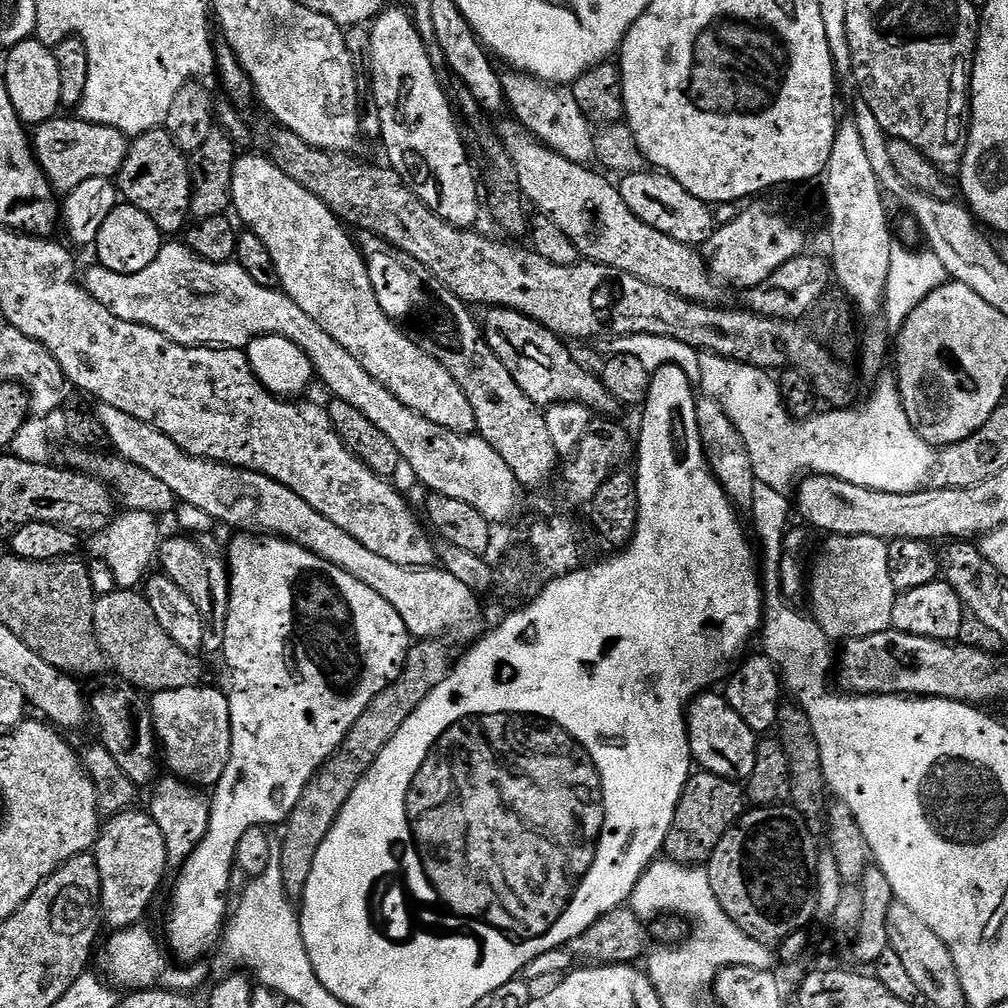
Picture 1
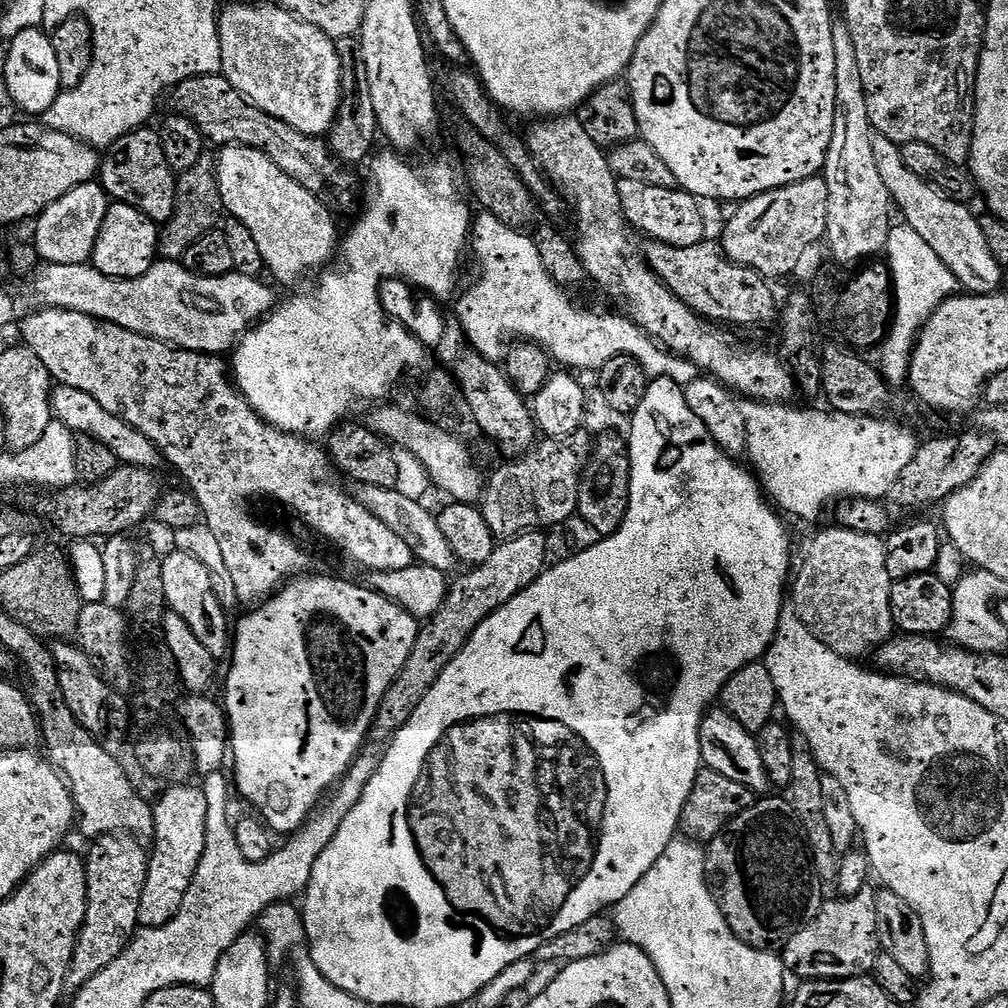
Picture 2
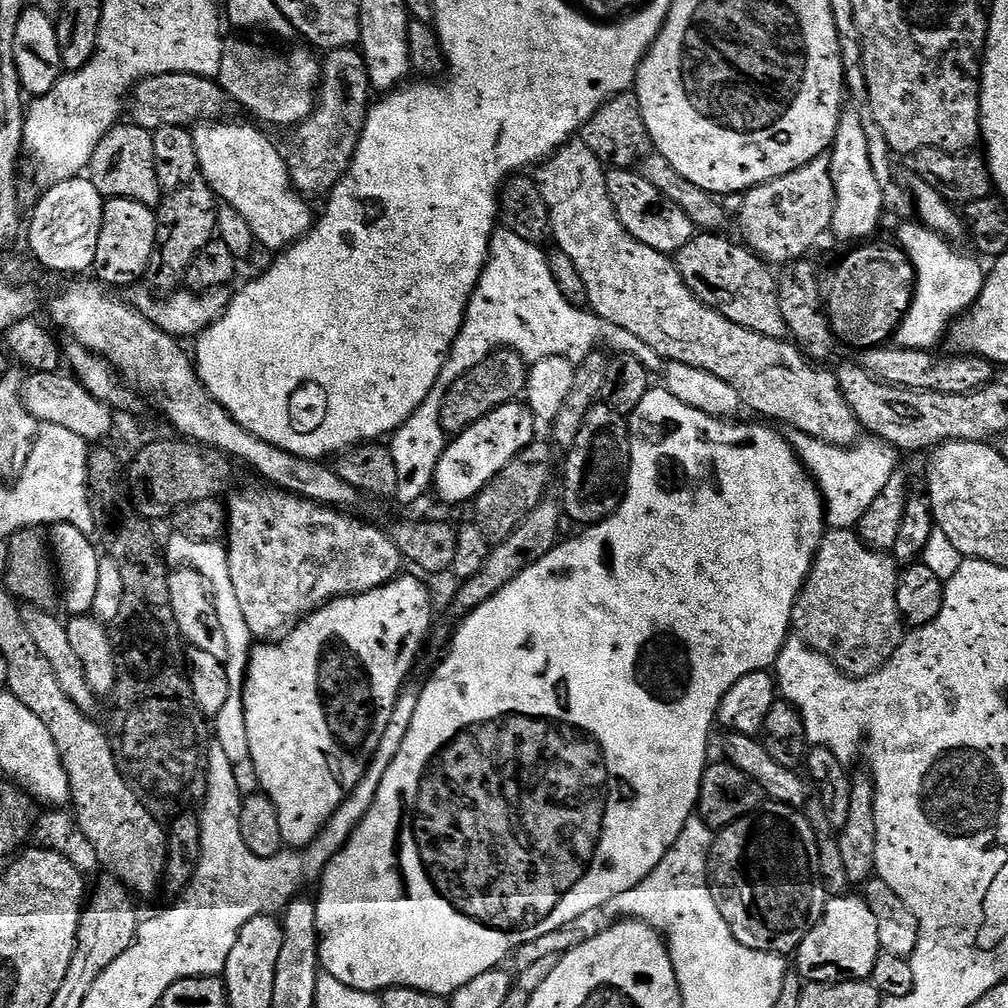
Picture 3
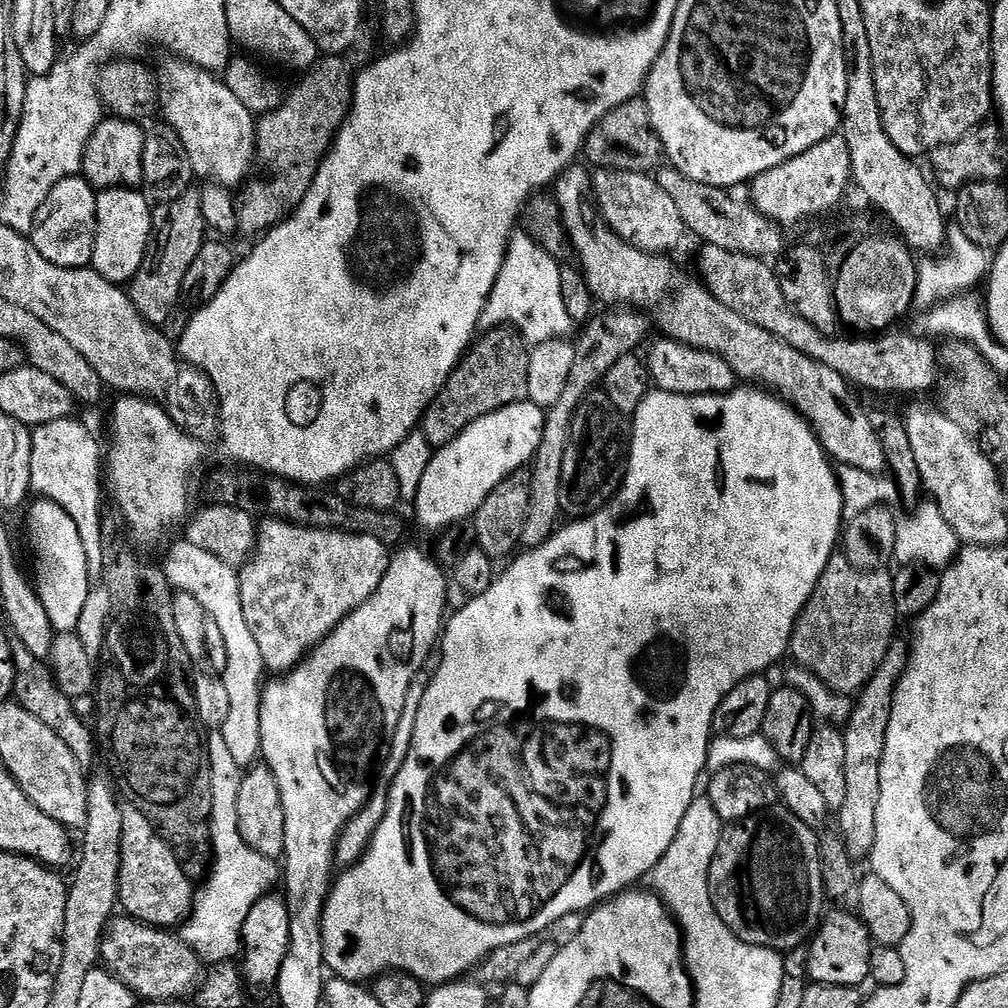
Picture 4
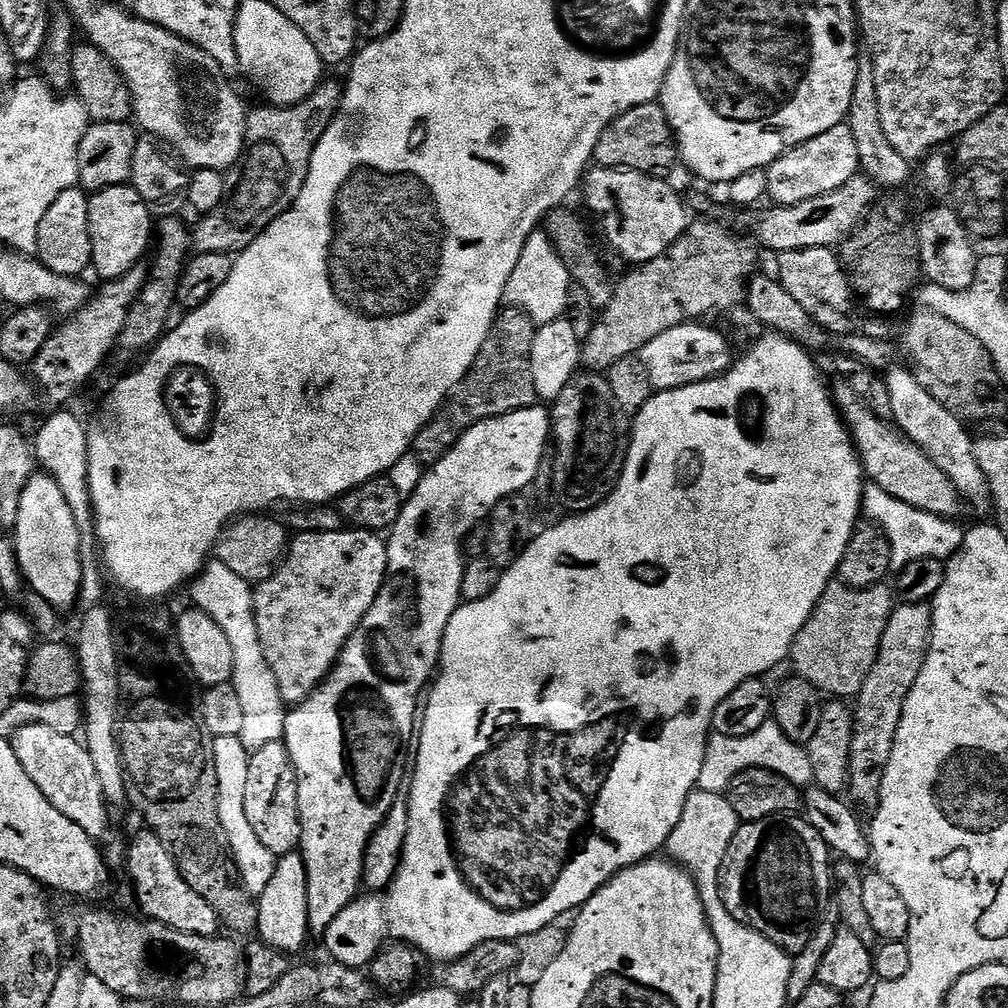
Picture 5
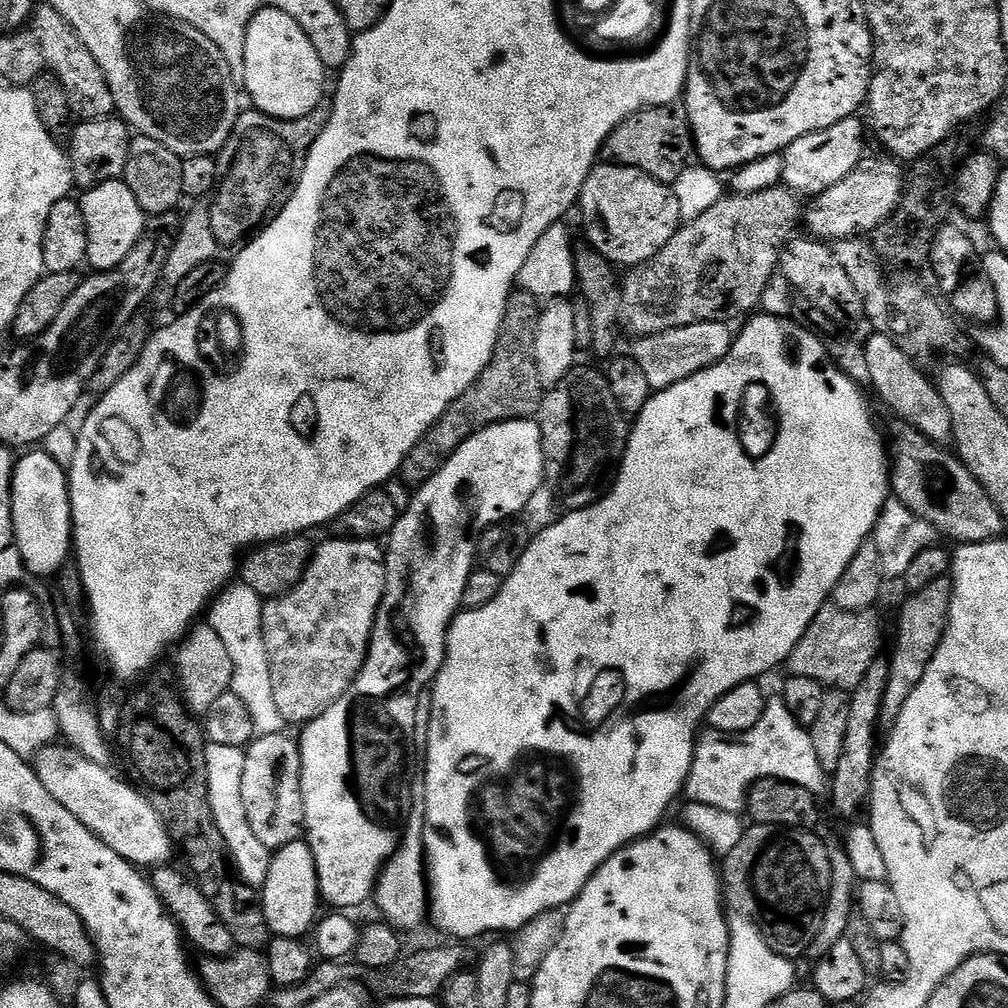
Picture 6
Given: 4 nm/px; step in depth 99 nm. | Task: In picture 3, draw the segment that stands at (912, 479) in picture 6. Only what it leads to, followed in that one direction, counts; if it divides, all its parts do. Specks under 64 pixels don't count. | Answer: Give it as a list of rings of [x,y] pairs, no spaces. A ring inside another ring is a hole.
[[[573,138],[558,149],[557,152],[553,152],[548,159],[541,160],[539,164],[535,165],[534,179],[538,190],[541,192],[543,201],[546,202],[546,206],[549,208],[549,220],[550,226],[552,227],[551,239],[554,241],[555,247],[562,249],[566,254],[566,258],[570,258],[570,262],[574,262],[574,266],[578,269],[578,274],[582,277],[582,282],[586,282],[586,294],[588,295],[587,307],[595,312],[605,324],[612,324],[622,330],[630,330],[630,334],[634,334],[634,338],[646,342],[646,346],[650,346],[650,350],[654,350],[659,354],[661,361],[698,366],[698,370],[710,370],[710,374],[717,375],[717,377],[722,378],[724,382],[730,382],[730,386],[734,386],[734,390],[738,390],[741,405],[743,405],[747,411],[749,408],[750,411],[757,412],[757,414],[760,415],[757,417],[763,418],[765,421],[775,422],[777,425],[789,424],[789,429],[791,429],[792,432],[801,432],[810,438],[821,440],[827,444],[837,444],[839,448],[849,447],[861,439],[862,429],[860,422],[854,414],[854,410],[850,410],[850,402],[846,402],[846,398],[838,386],[838,378],[836,377],[835,371],[829,370],[829,372],[827,372],[827,370],[824,369],[827,367],[817,366],[796,347],[795,343],[789,342],[787,339],[775,340],[774,338],[766,338],[746,326],[738,326],[738,322],[730,322],[730,318],[718,314],[718,310],[714,310],[710,306],[703,304],[703,302],[692,293],[690,286],[686,286],[682,274],[676,268],[675,259],[673,259],[669,253],[659,252],[650,246],[646,246],[642,242],[638,242],[638,238],[634,238],[634,234],[630,234],[630,230],[626,230],[626,226],[622,226],[622,222],[614,210],[614,202],[610,202],[610,194],[608,193],[608,172],[604,164],[594,154],[594,150],[590,150],[590,146],[586,146],[583,140]]]

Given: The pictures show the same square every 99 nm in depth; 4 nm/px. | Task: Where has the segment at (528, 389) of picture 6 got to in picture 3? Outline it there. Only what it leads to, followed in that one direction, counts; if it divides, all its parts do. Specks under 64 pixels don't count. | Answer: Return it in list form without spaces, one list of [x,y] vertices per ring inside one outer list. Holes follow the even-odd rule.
[[[497,348],[491,352],[481,364],[474,366],[474,370],[470,370],[448,387],[440,411],[444,433],[455,438],[496,408],[519,401],[528,387],[529,367],[529,361],[523,360],[512,348]]]

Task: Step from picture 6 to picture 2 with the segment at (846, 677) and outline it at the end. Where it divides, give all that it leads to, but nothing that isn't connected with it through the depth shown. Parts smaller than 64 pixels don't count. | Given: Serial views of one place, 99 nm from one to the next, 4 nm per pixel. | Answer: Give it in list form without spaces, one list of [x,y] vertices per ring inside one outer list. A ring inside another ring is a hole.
[[[839,526],[831,527],[825,532],[818,533],[809,542],[808,553],[805,554],[801,564],[799,561],[798,571],[790,588],[790,600],[804,625],[819,640],[826,642],[826,646],[830,646],[843,656],[861,658],[860,656],[866,655],[867,652],[868,655],[875,653],[880,645],[892,639],[896,628],[890,606],[894,581],[890,578],[890,570],[886,570],[888,545],[879,536],[846,530]]]

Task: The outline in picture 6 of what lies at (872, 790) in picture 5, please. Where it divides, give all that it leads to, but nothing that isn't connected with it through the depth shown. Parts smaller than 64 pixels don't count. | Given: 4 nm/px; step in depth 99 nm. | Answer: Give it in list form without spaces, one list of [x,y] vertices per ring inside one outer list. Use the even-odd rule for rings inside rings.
[[[948,576],[938,578],[938,582],[930,582],[923,590],[911,593],[909,600],[900,608],[900,617],[896,620],[896,641],[892,644],[892,656],[887,657],[890,666],[890,678],[886,682],[886,694],[880,707],[880,722],[885,729],[896,725],[898,714],[902,714],[902,706],[906,706],[906,698],[914,694],[914,686],[922,682],[942,638],[948,632],[948,615],[954,607],[954,584]]]

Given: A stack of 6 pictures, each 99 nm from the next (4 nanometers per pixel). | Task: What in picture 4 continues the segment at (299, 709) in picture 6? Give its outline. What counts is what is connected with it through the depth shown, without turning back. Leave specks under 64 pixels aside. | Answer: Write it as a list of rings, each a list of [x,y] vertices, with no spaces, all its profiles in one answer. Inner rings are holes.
[[[265,519],[263,523],[259,525],[256,533],[256,549],[252,551],[252,557],[243,568],[239,569],[242,614],[246,614],[246,622],[250,625],[250,634],[254,634],[254,642],[258,642],[258,650],[262,650],[265,669],[272,674],[287,674],[291,672],[292,669],[295,668],[313,648],[317,648],[355,608],[362,606],[362,602],[366,602],[370,598],[370,594],[374,594],[374,590],[378,590],[378,586],[382,582],[382,578],[388,569],[389,559],[389,545],[383,544],[378,538],[370,538],[362,534],[354,534],[353,532],[335,532],[334,530],[328,530],[326,528],[307,528],[302,524],[291,524],[289,520]]]

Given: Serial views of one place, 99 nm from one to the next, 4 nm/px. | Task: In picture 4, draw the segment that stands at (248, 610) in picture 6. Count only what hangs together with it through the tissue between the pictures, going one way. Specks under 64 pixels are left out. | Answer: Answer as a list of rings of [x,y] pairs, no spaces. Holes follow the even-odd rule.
[[[180,538],[169,550],[168,561],[163,561],[162,567],[170,586],[176,592],[186,592],[198,598],[210,619],[218,622],[218,630],[222,630],[222,640],[226,642],[226,666],[222,669],[222,675],[226,691],[230,693],[230,715],[226,717],[222,731],[234,762],[238,762],[240,769],[247,770],[262,756],[261,697],[266,683],[266,669],[262,650],[258,650],[258,642],[254,642],[254,634],[250,634],[246,614],[242,614],[239,571],[231,568],[222,558],[216,558],[209,551],[194,546],[187,538]]]

